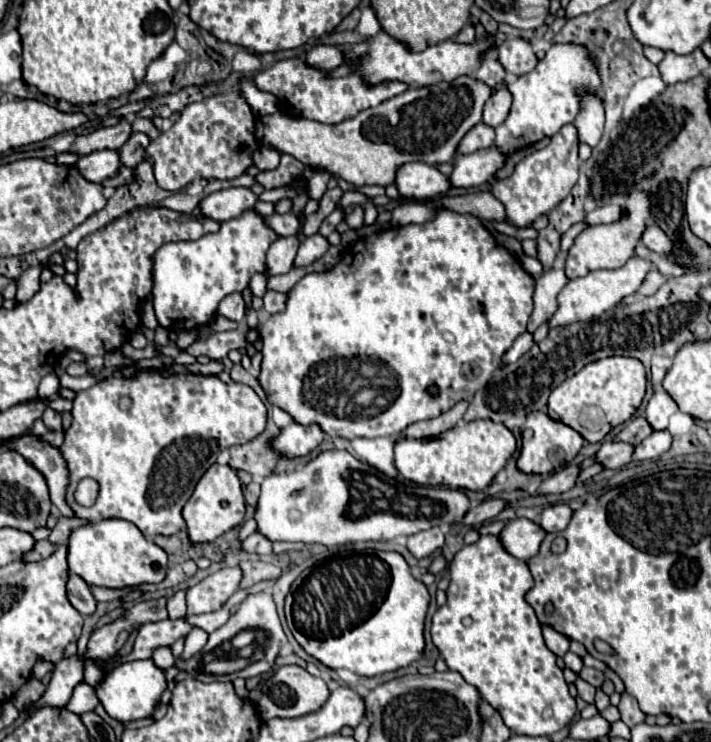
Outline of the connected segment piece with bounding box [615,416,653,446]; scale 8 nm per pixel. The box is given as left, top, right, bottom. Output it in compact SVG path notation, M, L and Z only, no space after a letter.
M639 416L639 418L633 418L631 422L627 422L625 428L621 430L621 434L615 436L615 440L623 440L623 442L629 442L629 444L637 446L637 444L639 444L643 438L647 438L651 432L653 432L651 424L649 424L643 416Z

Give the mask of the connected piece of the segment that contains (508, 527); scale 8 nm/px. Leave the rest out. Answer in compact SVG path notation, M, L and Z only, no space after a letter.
M527 518L509 520L499 534L503 548L519 560L533 558L539 552L539 544L543 538L545 530Z

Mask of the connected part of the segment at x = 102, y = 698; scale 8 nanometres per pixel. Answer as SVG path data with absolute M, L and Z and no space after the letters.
M131 660L125 664L115 666L111 672L103 676L103 682L95 688L99 702L103 704L105 712L119 720L119 722L133 722L133 720L143 720L153 716L157 704L161 702L161 694L167 690L167 680L165 680L165 670L155 666L155 662L149 660Z

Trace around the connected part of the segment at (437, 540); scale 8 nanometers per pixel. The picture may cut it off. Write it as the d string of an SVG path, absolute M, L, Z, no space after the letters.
M437 526L429 528L429 530L423 530L423 532L417 532L417 534L411 534L407 538L409 552L419 560L429 556L433 550L437 550L441 546L443 546L443 532Z

